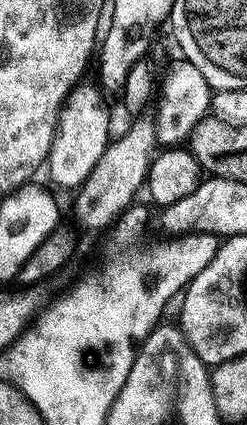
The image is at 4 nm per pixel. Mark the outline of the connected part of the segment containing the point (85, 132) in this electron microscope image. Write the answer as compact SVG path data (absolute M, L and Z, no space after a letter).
M77 85L68 95L68 101L60 107L60 117L56 124L56 135L48 153L46 171L48 178L56 186L75 192L80 185L94 172L94 164L102 160L102 152L106 152L110 141L108 122L110 110L104 107L105 95L95 85Z

